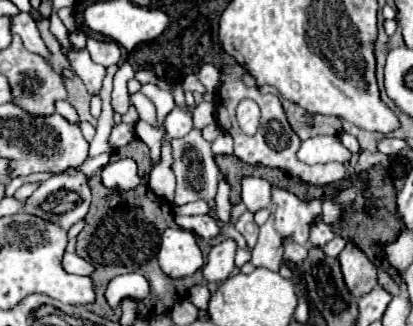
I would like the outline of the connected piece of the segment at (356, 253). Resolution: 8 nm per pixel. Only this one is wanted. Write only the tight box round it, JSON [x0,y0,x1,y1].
[338,242,376,298]

